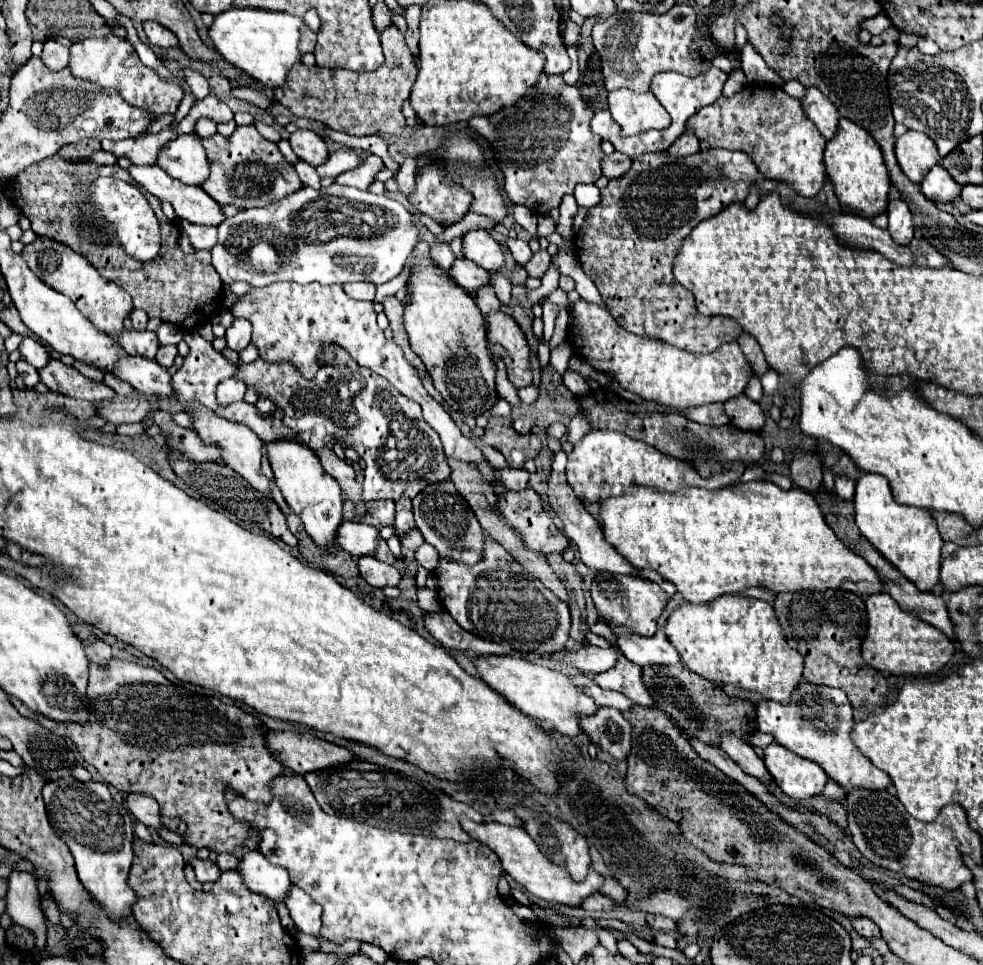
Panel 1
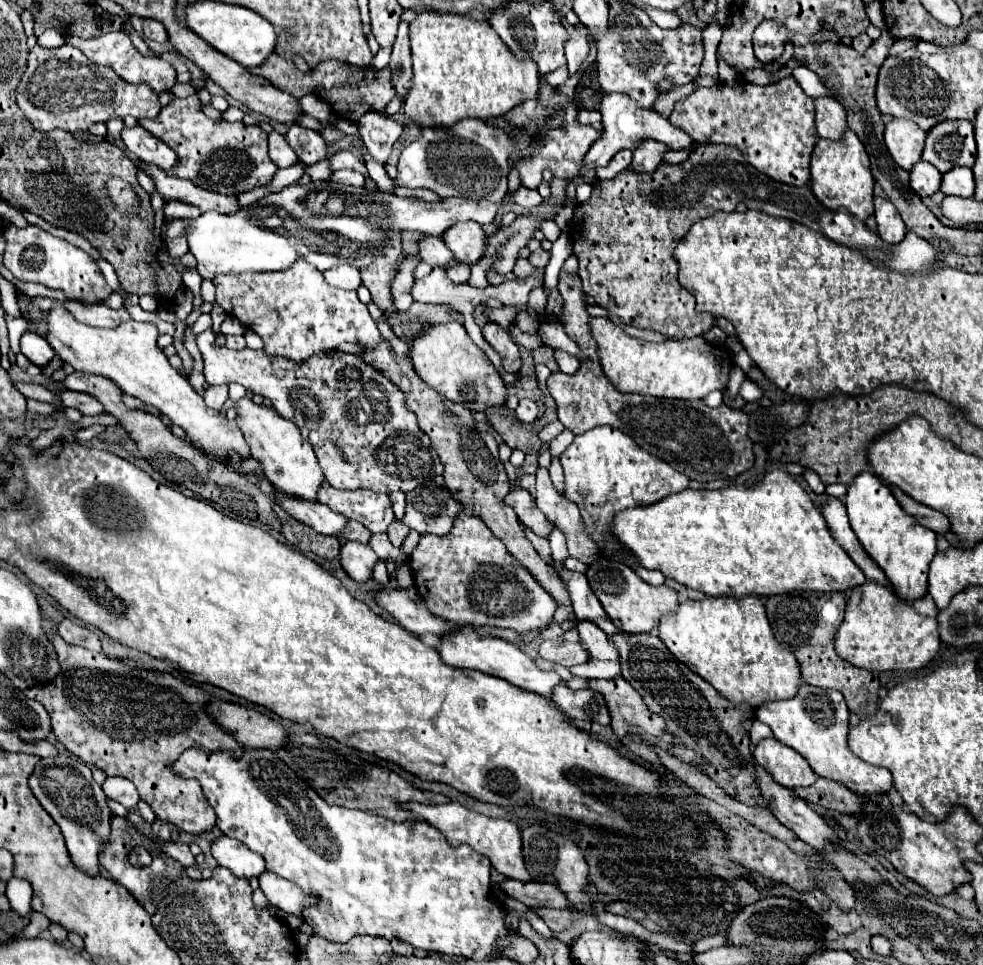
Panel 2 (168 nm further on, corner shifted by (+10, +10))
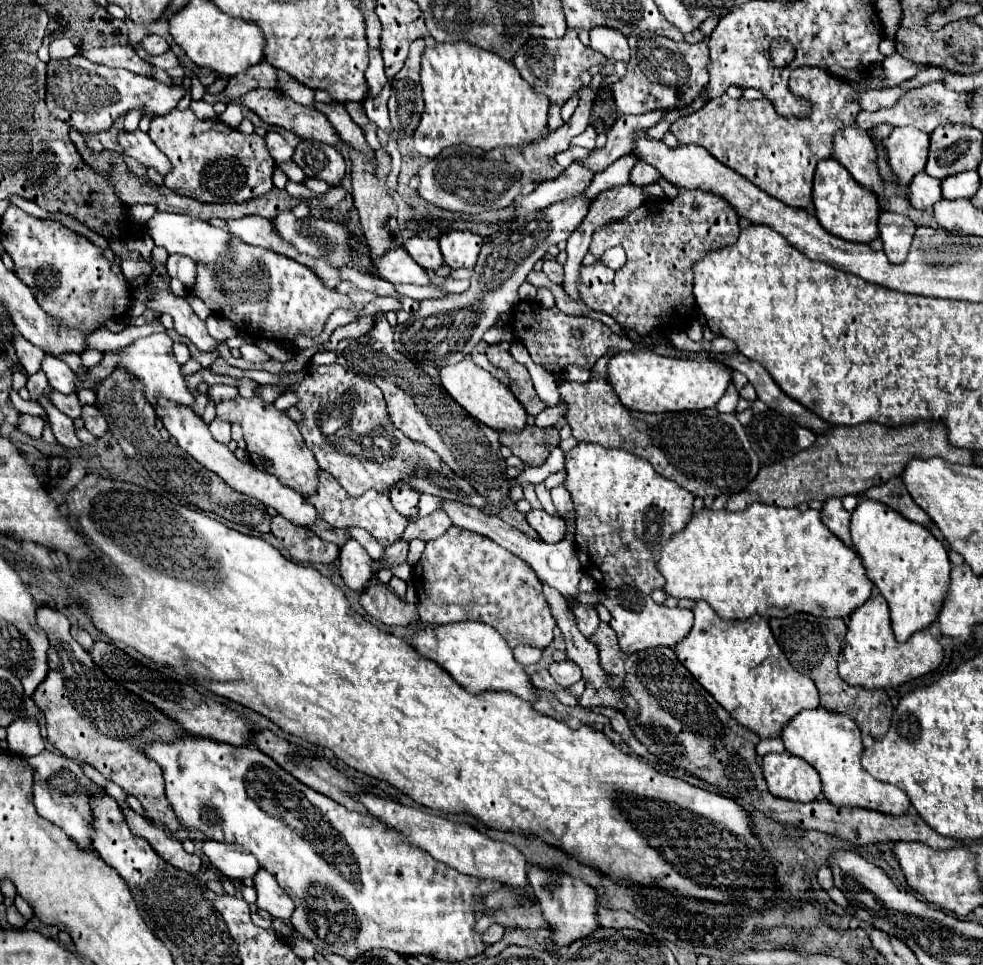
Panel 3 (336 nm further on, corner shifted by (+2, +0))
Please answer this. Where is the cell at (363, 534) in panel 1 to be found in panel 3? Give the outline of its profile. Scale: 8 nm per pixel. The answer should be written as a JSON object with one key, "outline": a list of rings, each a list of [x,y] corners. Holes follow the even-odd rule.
{"outline":[[[156,398],[156,418],[162,420],[164,428],[170,432],[172,438],[178,440],[178,446],[182,450],[186,450],[196,462],[200,462],[202,466],[206,466],[210,472],[218,474],[228,486],[232,486],[234,490],[252,496],[256,500],[260,500],[264,506],[272,506],[276,508],[276,512],[280,516],[284,516],[286,520],[300,524],[300,526],[308,526],[312,522],[318,520],[318,514],[314,510],[314,506],[310,506],[300,494],[296,494],[294,490],[288,490],[286,486],[280,484],[280,480],[268,472],[260,472],[256,466],[252,466],[250,462],[240,462],[230,450],[228,446],[216,442],[208,430],[208,426],[202,422],[202,418],[198,418],[188,406],[180,406],[176,402],[168,402],[164,398]]]}

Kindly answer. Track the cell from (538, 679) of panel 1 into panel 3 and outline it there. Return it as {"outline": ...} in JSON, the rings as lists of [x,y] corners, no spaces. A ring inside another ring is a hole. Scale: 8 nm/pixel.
{"outline":[[[418,622],[410,628],[412,638],[410,644],[422,658],[428,658],[436,662],[440,668],[444,668],[464,690],[472,694],[496,690],[496,692],[512,692],[518,698],[524,700],[536,700],[536,688],[532,686],[528,674],[524,668],[514,660],[512,648],[500,638],[492,626],[482,622],[454,622],[454,624],[424,624]]]}

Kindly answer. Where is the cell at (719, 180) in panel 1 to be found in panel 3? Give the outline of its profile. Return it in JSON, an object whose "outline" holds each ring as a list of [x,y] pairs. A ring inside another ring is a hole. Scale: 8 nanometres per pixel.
{"outline":[[[680,190],[680,196],[672,202],[664,198],[650,200],[638,210],[634,210],[634,214],[630,214],[628,218],[596,230],[590,244],[590,252],[594,256],[602,256],[604,250],[612,246],[622,246],[628,258],[620,270],[610,270],[602,262],[596,262],[592,266],[580,266],[580,276],[578,276],[580,298],[592,310],[612,316],[622,328],[632,328],[640,336],[648,336],[652,330],[660,330],[660,328],[686,330],[688,322],[692,320],[692,306],[694,306],[692,266],[698,260],[702,260],[708,252],[734,244],[734,232],[736,234],[740,232],[738,214],[734,214],[732,206],[720,200],[720,196],[702,190]]]}

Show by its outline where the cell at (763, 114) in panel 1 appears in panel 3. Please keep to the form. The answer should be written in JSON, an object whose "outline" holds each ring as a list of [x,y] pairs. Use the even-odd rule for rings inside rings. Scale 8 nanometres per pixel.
{"outline":[[[796,68],[790,72],[790,90],[812,102],[812,114],[806,118],[782,118],[776,114],[772,102],[762,100],[732,100],[720,96],[704,104],[698,112],[678,118],[670,132],[680,144],[698,144],[706,148],[716,160],[732,168],[766,194],[786,202],[792,208],[808,208],[812,202],[812,178],[816,164],[832,158],[832,140],[838,130],[856,122],[860,112],[858,90],[850,84],[828,78],[820,68]]]}

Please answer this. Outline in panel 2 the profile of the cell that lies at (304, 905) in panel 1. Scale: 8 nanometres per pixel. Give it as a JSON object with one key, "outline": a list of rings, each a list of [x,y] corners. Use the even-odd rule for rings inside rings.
{"outline":[[[264,872],[264,876],[260,876],[258,880],[260,880],[260,890],[268,898],[268,902],[288,914],[302,916],[304,908],[316,904],[316,896],[306,894],[300,886],[296,888],[294,882],[288,882],[272,872]]]}

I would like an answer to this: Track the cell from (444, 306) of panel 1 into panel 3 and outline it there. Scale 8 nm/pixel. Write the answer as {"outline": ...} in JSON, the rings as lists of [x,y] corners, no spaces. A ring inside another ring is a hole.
{"outline":[[[472,356],[464,358],[462,362],[454,366],[444,366],[440,368],[440,380],[446,392],[476,420],[482,424],[498,430],[498,432],[520,432],[526,426],[526,410],[524,406],[514,398],[508,386],[504,386],[498,378],[494,378],[490,372],[482,370],[472,362]]]}

